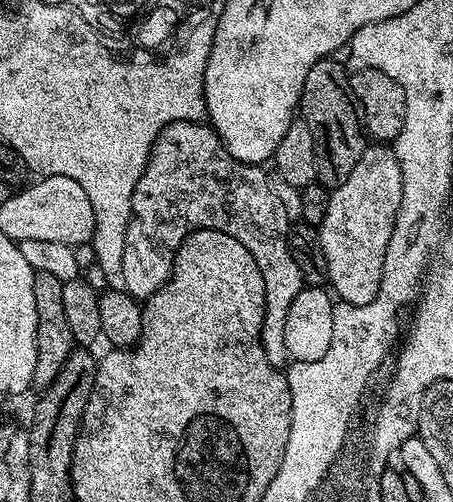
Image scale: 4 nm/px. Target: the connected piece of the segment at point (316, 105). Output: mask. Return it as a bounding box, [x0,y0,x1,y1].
[300,58,368,190]

